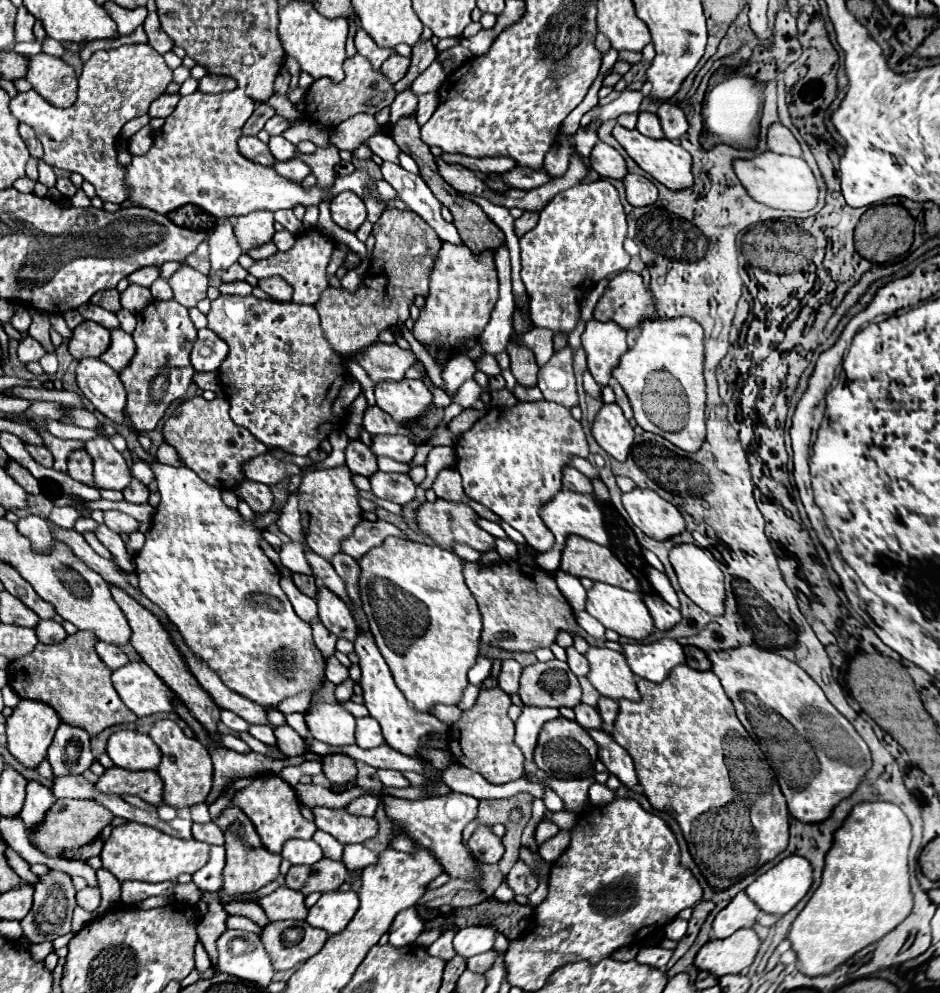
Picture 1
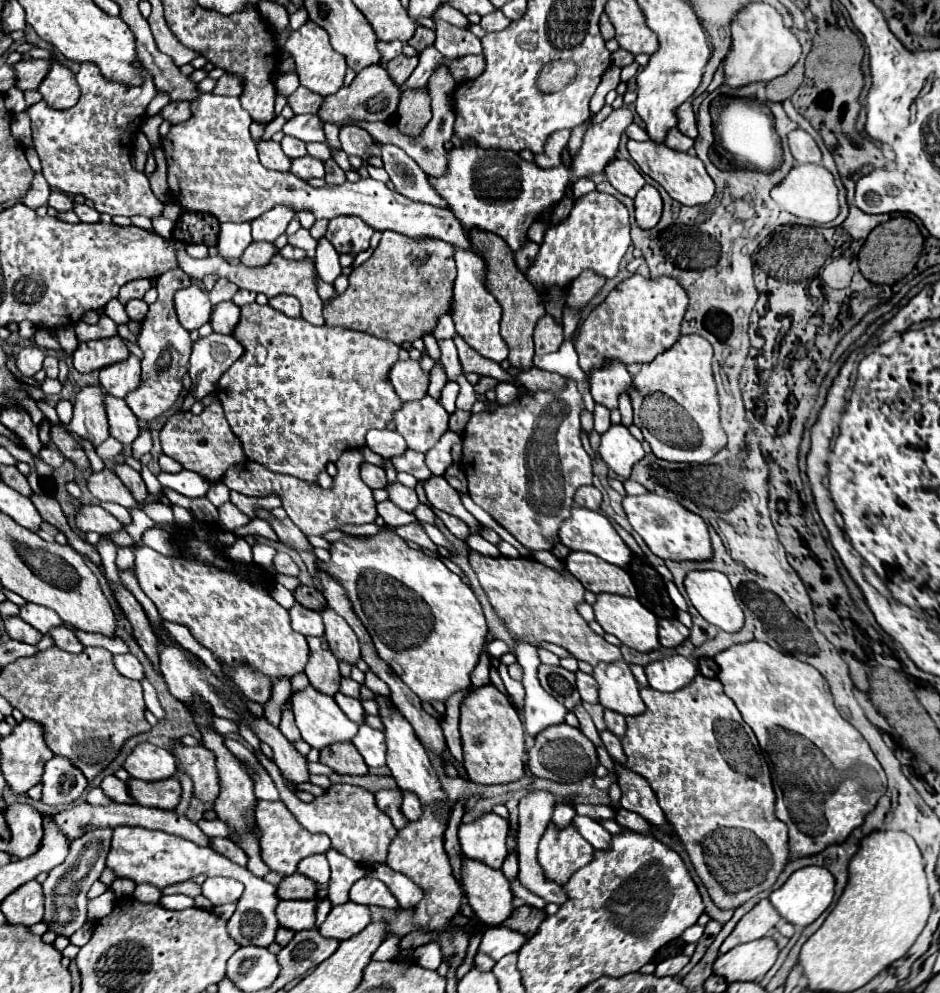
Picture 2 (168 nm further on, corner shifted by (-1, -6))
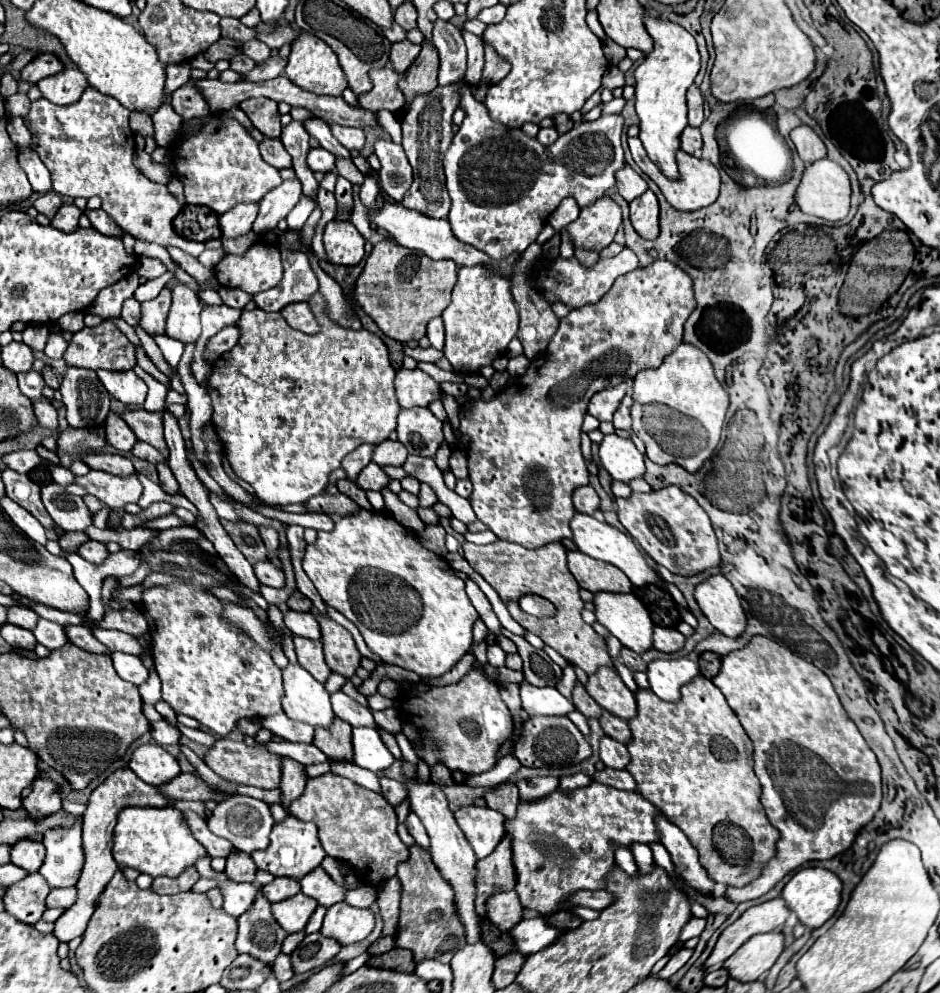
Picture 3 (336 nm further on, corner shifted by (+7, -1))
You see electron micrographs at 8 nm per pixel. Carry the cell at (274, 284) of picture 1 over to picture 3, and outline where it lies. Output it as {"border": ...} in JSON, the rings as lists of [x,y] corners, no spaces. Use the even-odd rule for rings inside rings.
{"border":[[[297,302],[293,306],[285,306],[285,310],[281,314],[283,314],[283,318],[287,320],[287,324],[293,330],[299,330],[303,334],[319,334],[321,332],[319,322],[317,322],[311,306],[305,304],[305,302]]]}

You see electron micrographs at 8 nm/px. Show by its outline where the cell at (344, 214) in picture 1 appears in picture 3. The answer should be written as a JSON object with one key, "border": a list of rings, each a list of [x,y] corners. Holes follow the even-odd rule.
{"border":[[[331,220],[323,234],[327,260],[331,264],[341,266],[355,266],[361,262],[365,250],[365,238],[357,232],[357,228],[351,222],[337,222]]]}

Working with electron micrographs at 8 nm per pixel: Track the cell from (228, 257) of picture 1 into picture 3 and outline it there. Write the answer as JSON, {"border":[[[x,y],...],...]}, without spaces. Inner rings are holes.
{"border":[[[251,202],[251,204],[233,206],[233,210],[229,210],[227,214],[221,214],[219,224],[221,224],[223,236],[235,238],[235,236],[251,232],[253,222],[257,218],[257,210],[259,210],[259,204]]]}

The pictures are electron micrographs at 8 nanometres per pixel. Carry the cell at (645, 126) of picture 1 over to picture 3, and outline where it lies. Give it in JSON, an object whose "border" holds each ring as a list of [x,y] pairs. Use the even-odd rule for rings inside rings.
{"border":[[[687,126],[681,134],[681,148],[687,152],[687,154],[695,154],[695,150],[701,150],[703,146],[703,140],[701,140],[701,132],[699,128],[693,128],[693,126]]]}

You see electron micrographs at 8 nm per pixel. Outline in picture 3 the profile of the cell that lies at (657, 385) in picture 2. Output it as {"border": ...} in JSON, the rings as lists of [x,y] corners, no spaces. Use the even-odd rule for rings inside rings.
{"border":[[[683,342],[665,358],[661,368],[637,374],[633,400],[633,432],[645,442],[651,462],[659,466],[675,462],[693,474],[713,456],[729,408],[729,394],[715,378],[713,364],[701,350]]]}

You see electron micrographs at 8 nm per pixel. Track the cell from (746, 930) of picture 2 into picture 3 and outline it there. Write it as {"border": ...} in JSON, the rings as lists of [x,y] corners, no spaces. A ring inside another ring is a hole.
{"border":[[[775,898],[757,906],[751,906],[747,912],[743,912],[743,916],[733,922],[731,926],[727,926],[719,940],[715,950],[711,952],[711,956],[705,962],[705,970],[711,966],[721,966],[731,954],[735,954],[751,936],[755,934],[763,934],[763,932],[773,932],[777,928],[781,928],[785,924],[785,920],[789,918],[791,910],[787,908],[785,900]]]}

